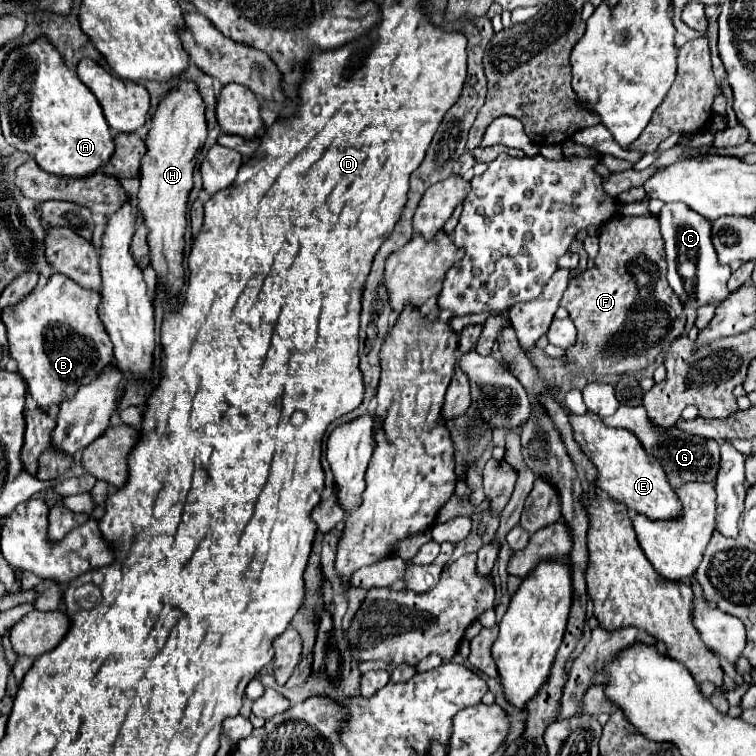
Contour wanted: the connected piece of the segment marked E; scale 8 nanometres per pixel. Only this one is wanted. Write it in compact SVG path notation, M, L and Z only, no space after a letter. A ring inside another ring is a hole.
M585 413L581 417L571 415L569 423L573 429L573 439L597 469L597 487L601 487L601 491L651 519L679 517L681 503L673 487L667 483L663 465L645 453L643 445L637 441L637 437L633 437L633 433L607 427L601 417L593 417L593 413Z

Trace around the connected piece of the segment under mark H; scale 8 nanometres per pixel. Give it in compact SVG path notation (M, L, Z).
M179 81L165 93L157 105L149 133L145 137L147 153L141 159L141 185L139 185L139 211L143 223L149 227L151 267L157 271L159 281L177 295L183 287L183 235L187 223L187 199L193 187L195 157L199 155L207 137L205 103L193 81Z

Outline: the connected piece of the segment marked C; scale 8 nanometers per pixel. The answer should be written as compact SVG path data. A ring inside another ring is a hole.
M667 203L659 211L659 223L669 265L667 281L681 303L693 309L699 309L707 303L721 303L729 295L727 281L731 269L717 261L717 253L711 243L711 221L701 217L699 213L693 213L693 209L689 209L687 205Z

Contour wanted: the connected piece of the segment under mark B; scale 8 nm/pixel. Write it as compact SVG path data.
M53 273L43 287L35 287L25 299L21 299L21 303L11 305L11 309L3 309L1 321L7 327L9 353L17 361L19 373L25 379L35 403L41 409L55 411L55 407L63 399L73 397L73 393L81 383L91 383L99 375L99 371L111 365L113 347L111 347L109 335L105 333L103 321L97 313L99 301L101 301L99 291L83 289L63 273Z

